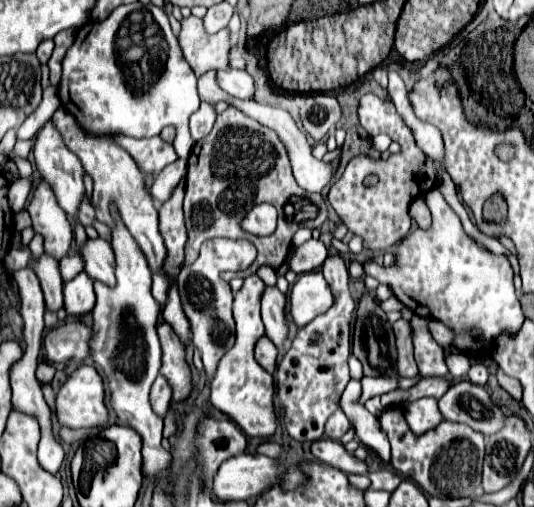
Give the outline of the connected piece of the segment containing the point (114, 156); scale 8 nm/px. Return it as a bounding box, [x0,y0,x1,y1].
[52,108,168,274]

